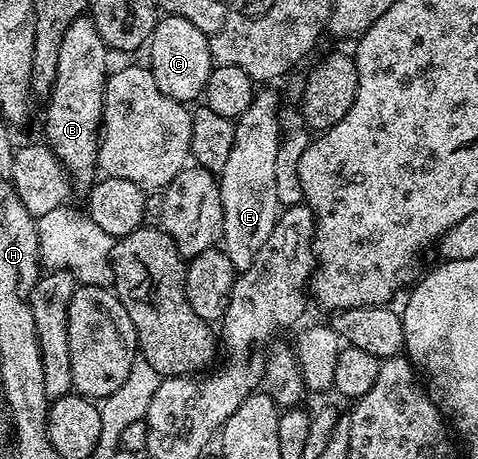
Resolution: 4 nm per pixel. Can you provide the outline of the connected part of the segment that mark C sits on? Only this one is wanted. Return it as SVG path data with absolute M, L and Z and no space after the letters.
M175 16L161 17L156 23L156 31L152 33L147 50L147 61L154 80L158 80L158 88L166 92L166 96L189 100L199 99L203 95L214 63L206 36L202 36L202 32L198 32L190 20Z

